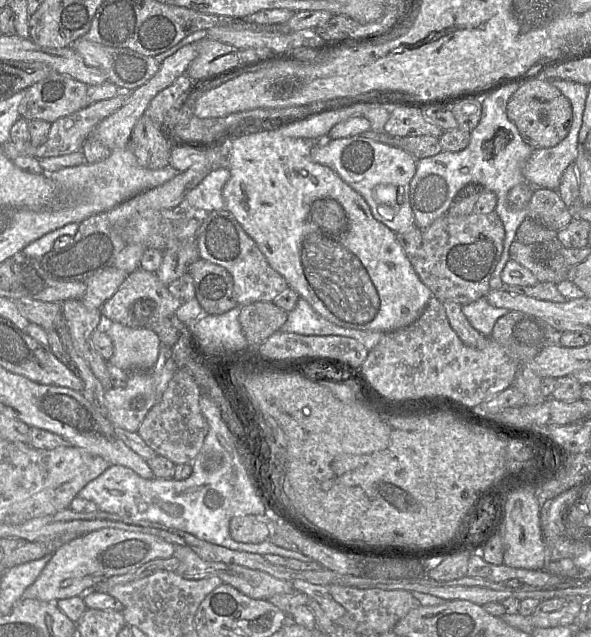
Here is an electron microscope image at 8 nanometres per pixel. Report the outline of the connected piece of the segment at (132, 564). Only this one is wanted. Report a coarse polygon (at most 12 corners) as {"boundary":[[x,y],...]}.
{"boundary":[[103,528],[63,544],[22,599],[56,603],[167,559],[174,545]]}

